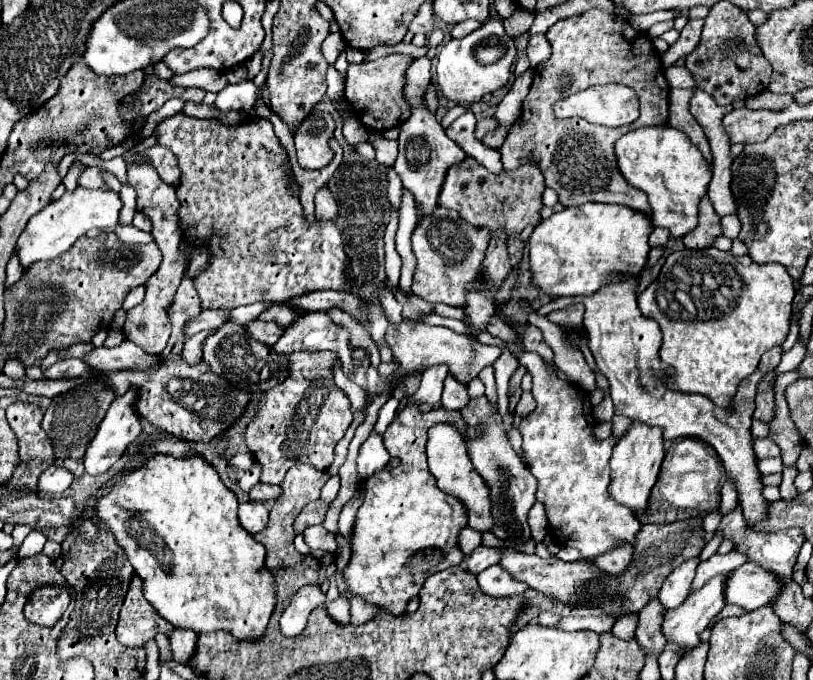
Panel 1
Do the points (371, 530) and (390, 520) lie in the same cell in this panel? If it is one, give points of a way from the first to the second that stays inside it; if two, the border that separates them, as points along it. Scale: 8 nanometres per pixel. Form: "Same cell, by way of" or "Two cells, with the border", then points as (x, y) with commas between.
Same cell, by way of (381, 530)

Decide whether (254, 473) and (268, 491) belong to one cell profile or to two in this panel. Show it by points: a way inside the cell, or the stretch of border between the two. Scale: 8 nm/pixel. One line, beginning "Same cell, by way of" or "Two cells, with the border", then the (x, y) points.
Two cells, with the border (246, 496), (249, 494), (249, 491), (251, 491), (251, 489), (255, 487), (255, 485), (258, 485), (260, 482)

